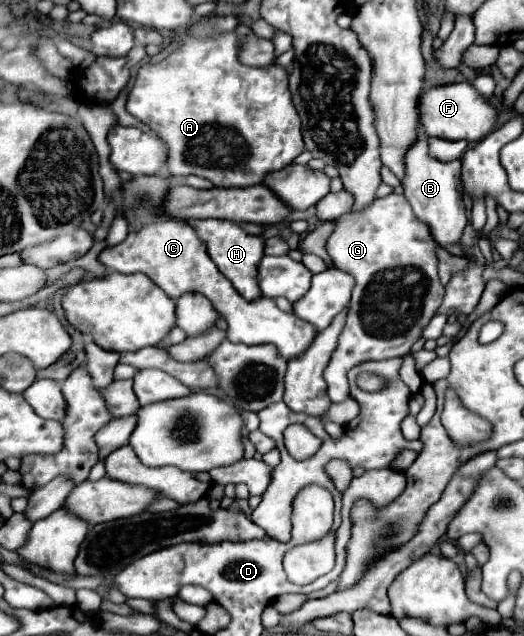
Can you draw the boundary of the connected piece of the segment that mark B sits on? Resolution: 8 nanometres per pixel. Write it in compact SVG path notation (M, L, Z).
M419 129L417 143L409 149L405 157L405 199L413 207L413 213L427 223L433 239L441 245L459 245L463 229L467 225L467 207L465 207L465 193L461 183L461 161L441 163L427 155L427 135Z

